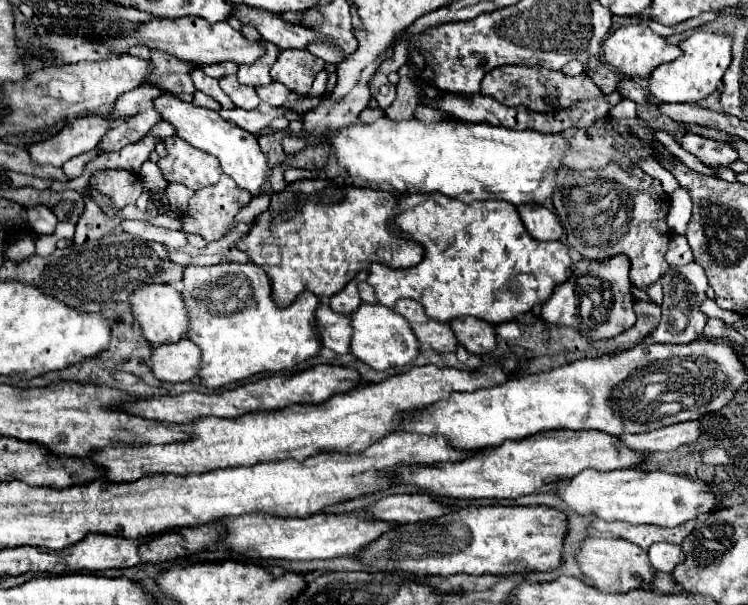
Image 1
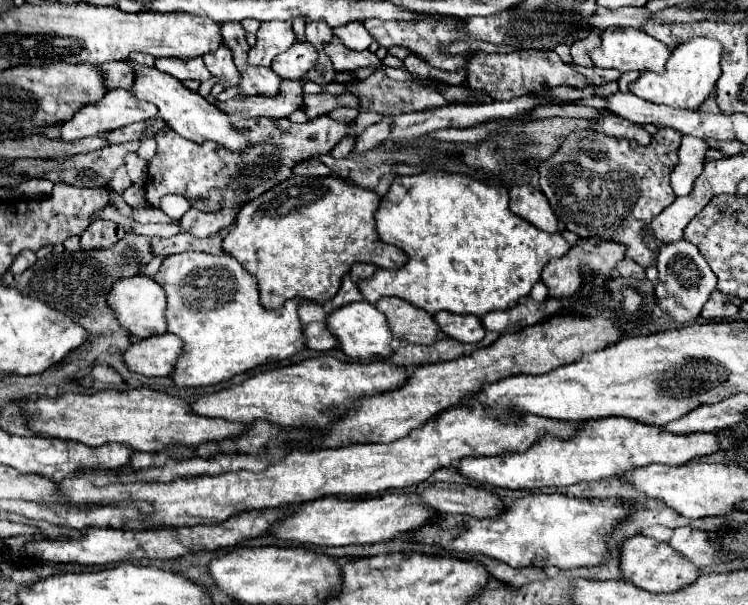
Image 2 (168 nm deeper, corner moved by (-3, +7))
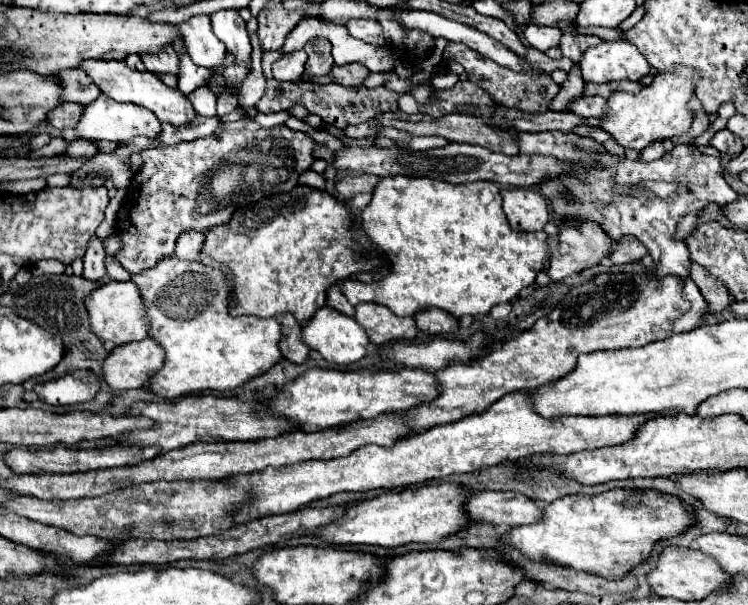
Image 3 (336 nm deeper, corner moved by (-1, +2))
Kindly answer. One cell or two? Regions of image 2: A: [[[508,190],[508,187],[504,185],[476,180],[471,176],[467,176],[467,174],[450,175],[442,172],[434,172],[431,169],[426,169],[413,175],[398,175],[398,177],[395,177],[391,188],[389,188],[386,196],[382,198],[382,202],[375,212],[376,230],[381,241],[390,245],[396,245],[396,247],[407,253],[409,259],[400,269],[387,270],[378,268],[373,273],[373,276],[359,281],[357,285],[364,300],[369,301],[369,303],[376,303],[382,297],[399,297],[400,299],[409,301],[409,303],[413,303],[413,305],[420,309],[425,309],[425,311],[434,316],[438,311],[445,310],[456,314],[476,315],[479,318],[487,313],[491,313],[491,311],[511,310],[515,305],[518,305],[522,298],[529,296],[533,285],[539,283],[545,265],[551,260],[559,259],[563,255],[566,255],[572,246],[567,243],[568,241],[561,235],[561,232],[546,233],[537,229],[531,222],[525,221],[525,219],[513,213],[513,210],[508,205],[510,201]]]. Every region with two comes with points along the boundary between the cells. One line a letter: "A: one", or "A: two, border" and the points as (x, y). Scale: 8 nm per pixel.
A: one

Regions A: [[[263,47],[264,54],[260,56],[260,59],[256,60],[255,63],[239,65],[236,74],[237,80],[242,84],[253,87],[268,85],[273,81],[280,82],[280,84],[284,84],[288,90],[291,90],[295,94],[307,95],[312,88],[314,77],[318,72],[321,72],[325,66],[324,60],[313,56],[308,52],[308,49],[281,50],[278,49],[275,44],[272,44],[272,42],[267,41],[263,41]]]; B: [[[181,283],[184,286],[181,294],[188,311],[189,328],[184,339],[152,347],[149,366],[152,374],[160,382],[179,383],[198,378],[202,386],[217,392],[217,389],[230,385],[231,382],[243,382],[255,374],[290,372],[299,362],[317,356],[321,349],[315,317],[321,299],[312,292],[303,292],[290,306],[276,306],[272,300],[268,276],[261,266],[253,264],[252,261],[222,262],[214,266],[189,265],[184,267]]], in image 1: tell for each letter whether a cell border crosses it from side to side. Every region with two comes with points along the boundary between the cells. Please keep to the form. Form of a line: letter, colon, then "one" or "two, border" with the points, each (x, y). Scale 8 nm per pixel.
A: two, border (281, 50), (269, 70), (269, 75), (273, 80)
B: two, border (185, 338), (189, 339), (199, 349), (199, 367), (196, 377)

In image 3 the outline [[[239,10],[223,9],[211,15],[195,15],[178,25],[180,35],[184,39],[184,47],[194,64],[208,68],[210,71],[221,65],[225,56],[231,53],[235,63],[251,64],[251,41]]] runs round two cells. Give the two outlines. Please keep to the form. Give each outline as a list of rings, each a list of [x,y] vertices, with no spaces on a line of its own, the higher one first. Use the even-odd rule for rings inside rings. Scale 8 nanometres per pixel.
[[[223,9],[210,15],[213,33],[231,53],[235,63],[251,64],[251,41],[246,29],[246,21],[239,10]]]
[[[210,15],[191,16],[178,25],[184,39],[184,47],[194,64],[208,68],[210,71],[221,65],[228,54],[225,44],[215,36],[211,29]]]

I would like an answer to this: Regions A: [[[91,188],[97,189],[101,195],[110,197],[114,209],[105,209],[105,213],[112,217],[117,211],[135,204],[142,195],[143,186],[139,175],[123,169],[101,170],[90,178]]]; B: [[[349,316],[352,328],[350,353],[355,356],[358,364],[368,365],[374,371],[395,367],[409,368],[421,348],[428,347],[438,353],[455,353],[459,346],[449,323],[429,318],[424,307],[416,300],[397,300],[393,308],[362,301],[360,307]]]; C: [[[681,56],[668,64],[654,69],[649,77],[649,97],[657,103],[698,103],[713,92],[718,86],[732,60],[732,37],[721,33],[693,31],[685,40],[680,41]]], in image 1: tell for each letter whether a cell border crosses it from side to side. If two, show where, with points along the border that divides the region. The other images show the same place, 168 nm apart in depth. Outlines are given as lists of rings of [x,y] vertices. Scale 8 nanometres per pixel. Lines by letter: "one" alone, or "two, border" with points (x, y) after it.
A: one
B: two, border (392, 309), (407, 322), (420, 348)
C: one

